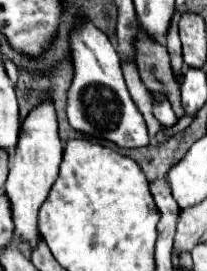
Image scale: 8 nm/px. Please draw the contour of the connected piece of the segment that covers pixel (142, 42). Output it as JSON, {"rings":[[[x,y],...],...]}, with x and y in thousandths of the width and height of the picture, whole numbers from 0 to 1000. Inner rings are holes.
{"rings":[[[671,122],[662,151],[662,255],[681,277],[681,299],[729,343],[787,343],[855,439],[894,424],[874,402],[874,343],[865,343],[865,299],[836,284],[826,240],[816,240],[816,196],[797,166],[768,166],[749,151],[720,151],[700,122]]]}

